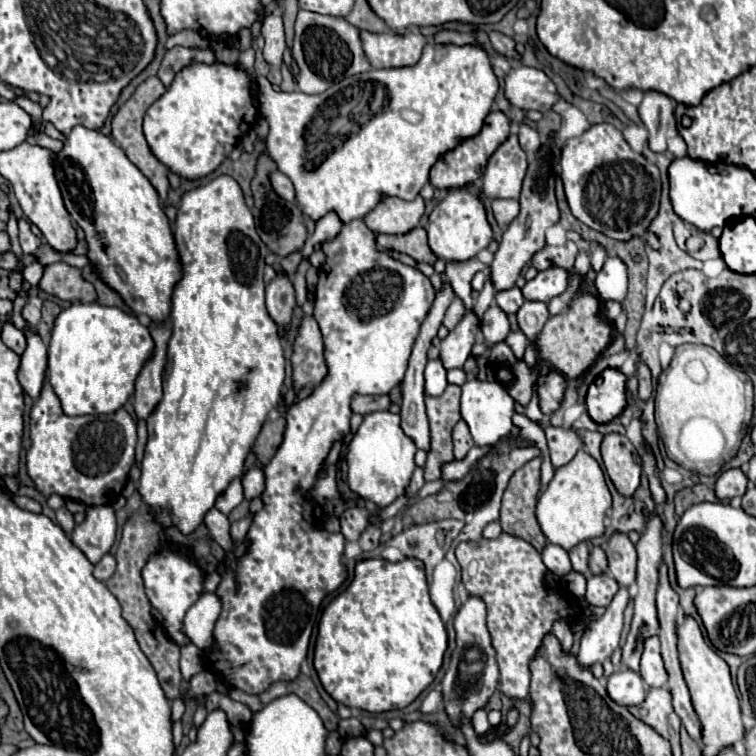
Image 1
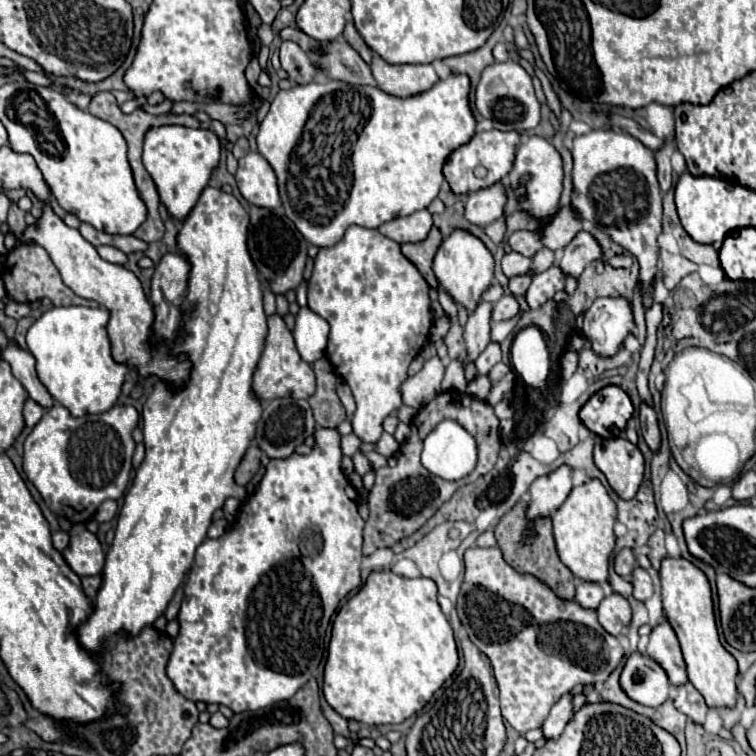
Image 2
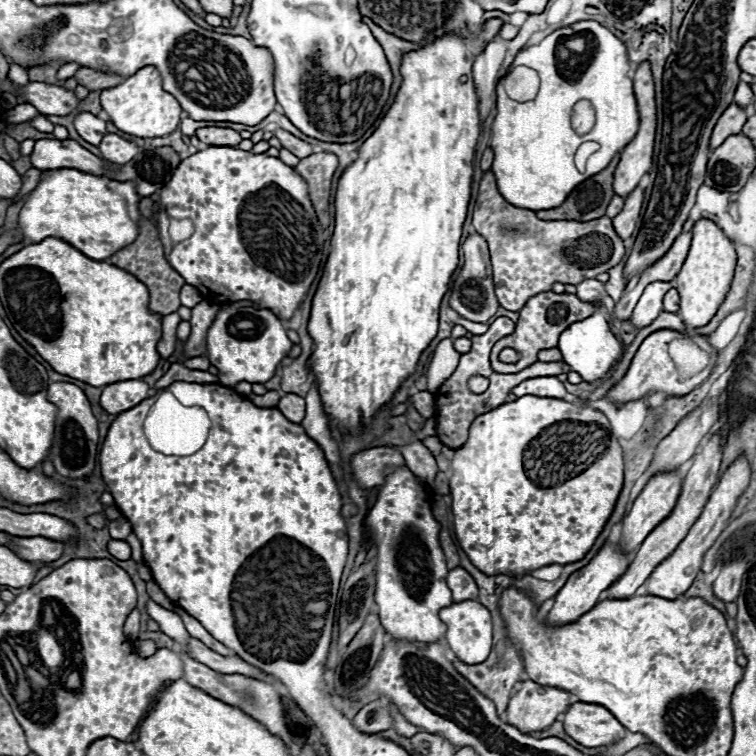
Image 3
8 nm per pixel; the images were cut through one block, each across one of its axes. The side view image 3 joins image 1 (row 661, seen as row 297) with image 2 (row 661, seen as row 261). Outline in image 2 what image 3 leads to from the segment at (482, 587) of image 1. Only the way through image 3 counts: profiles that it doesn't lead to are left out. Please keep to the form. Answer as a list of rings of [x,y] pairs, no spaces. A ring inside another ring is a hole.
[[[470,548],[464,554],[464,562],[466,574],[458,594],[458,616],[468,638],[492,662],[502,698],[502,716],[514,730],[524,734],[532,728],[540,728],[546,714],[562,694],[574,686],[606,682],[606,678],[618,668],[624,650],[618,638],[610,636],[600,626],[596,610],[584,610],[576,602],[558,600],[546,584],[528,574],[518,574],[508,566],[498,548]]]

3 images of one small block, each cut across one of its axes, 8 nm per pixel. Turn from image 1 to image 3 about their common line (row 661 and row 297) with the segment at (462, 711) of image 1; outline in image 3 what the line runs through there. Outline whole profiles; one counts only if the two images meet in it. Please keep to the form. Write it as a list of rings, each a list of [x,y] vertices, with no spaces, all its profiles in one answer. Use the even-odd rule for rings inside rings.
[[[472,234],[462,244],[462,250],[464,250],[464,266],[462,266],[454,286],[452,286],[450,306],[452,306],[452,310],[456,310],[466,320],[486,322],[500,308],[500,304],[494,296],[494,284],[492,284],[492,276],[490,276],[490,258],[486,252],[486,242],[482,240],[482,236]]]

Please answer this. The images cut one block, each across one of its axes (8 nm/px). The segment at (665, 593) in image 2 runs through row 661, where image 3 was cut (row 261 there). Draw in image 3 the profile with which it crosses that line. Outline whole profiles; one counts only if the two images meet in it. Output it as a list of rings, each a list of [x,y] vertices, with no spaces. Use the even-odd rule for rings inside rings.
[[[708,218],[696,220],[692,226],[690,252],[682,264],[682,270],[676,276],[676,290],[680,292],[680,316],[684,324],[700,328],[710,322],[710,318],[716,314],[720,302],[728,292],[734,266],[736,266],[736,250],[734,244],[726,238],[726,234]]]

